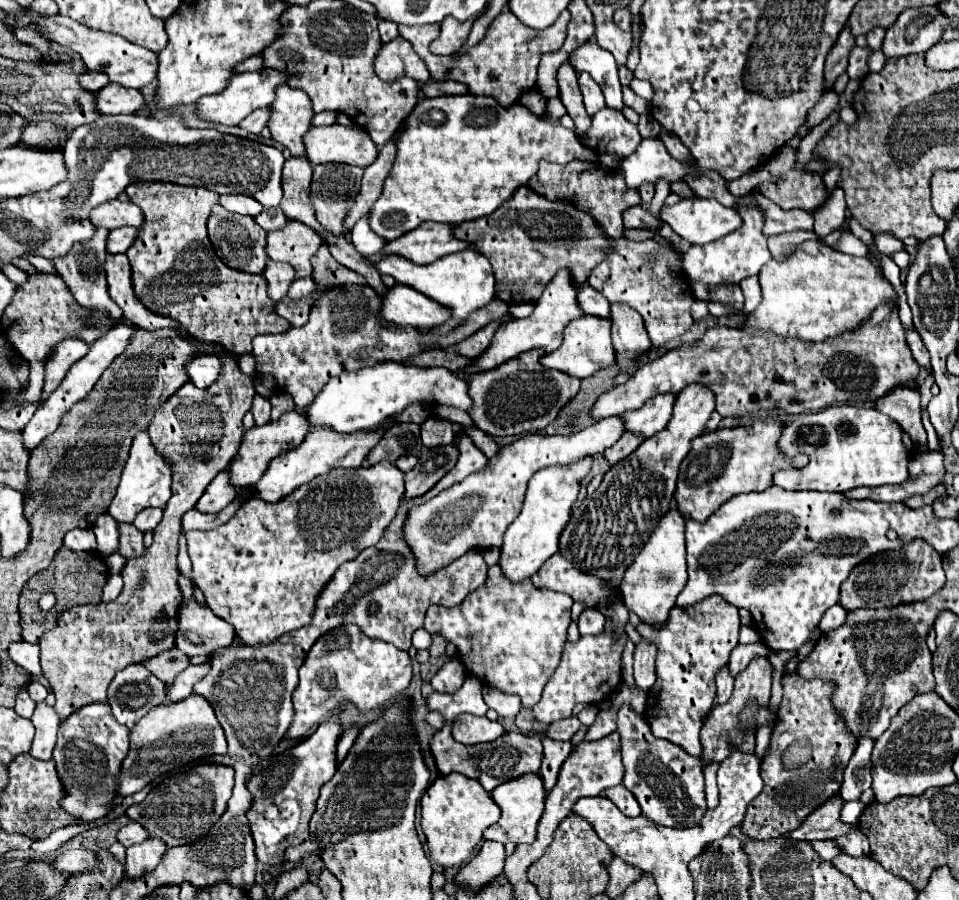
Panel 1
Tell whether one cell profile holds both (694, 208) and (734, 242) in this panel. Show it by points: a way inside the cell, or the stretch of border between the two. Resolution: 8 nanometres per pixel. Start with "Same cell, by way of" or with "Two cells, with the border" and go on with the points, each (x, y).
Two cells, with the border (687, 245), (706, 245), (740, 229), (743, 226), (743, 218), (738, 212), (737, 207)

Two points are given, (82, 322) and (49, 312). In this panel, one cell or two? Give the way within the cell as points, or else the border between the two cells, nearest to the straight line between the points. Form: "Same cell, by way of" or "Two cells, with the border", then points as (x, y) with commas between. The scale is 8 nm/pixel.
Same cell, by way of (72, 324), (53, 307)

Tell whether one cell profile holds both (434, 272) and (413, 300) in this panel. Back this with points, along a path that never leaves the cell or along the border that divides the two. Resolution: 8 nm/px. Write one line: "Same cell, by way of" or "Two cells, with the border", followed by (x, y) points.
Two cells, with the border (397, 284), (410, 285), (419, 293), (423, 293), (423, 295), (427, 295), (433, 301), (438, 301), (440, 304), (451, 309), (452, 315)

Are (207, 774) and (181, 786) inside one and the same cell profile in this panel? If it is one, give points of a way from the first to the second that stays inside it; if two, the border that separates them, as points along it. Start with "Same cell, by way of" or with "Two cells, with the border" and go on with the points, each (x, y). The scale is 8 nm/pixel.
Same cell, by way of (199, 791)

